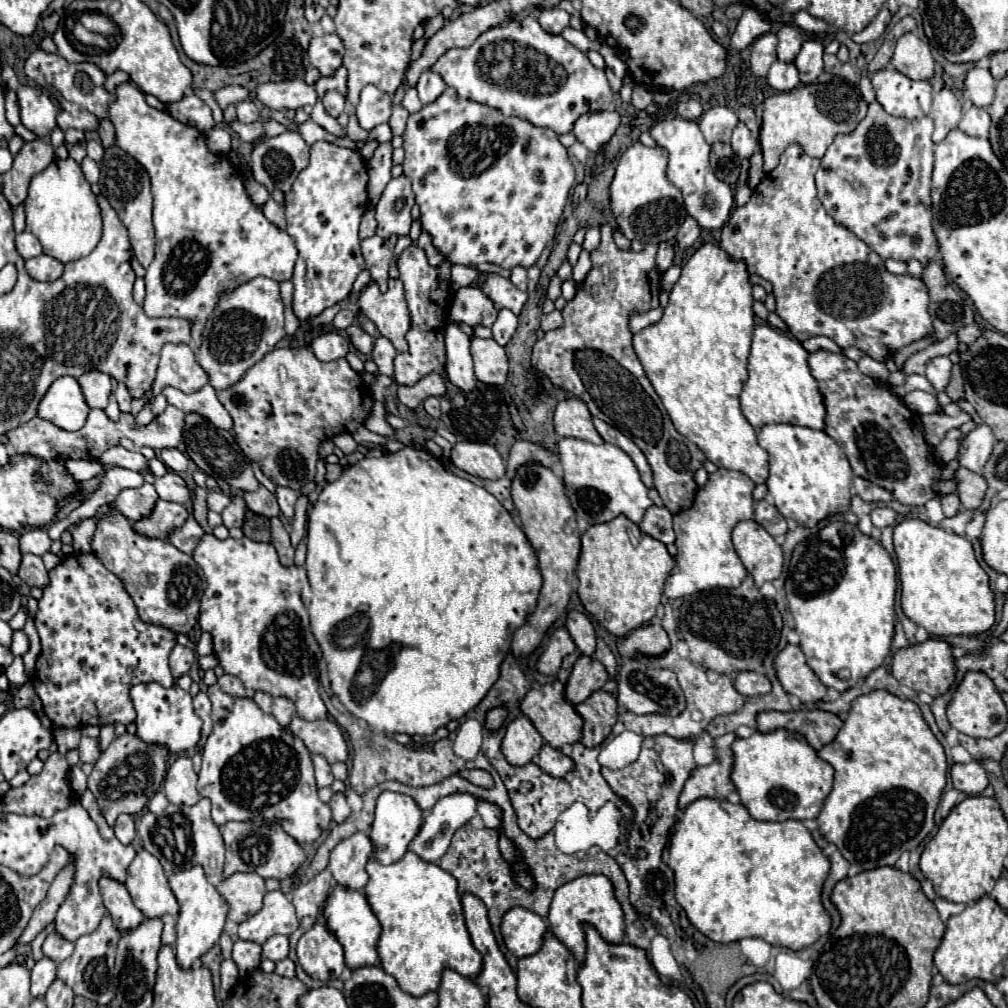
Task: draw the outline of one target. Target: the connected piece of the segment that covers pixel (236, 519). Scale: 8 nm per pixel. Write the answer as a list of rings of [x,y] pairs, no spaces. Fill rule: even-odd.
[[[230,495],[228,507],[222,511],[224,525],[226,525],[228,529],[232,529],[232,527],[242,527],[246,511],[248,511],[248,507],[244,505],[244,497],[242,497],[242,495]]]

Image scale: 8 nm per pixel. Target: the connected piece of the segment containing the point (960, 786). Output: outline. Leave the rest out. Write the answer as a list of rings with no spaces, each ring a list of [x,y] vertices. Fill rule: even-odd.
[[[978,761],[966,763],[966,765],[952,765],[950,769],[952,785],[958,791],[964,791],[968,795],[980,795],[988,787],[988,775],[984,767]]]

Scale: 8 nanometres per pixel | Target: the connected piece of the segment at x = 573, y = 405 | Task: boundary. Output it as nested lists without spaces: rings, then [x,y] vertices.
[[[578,397],[564,399],[556,405],[554,411],[554,431],[560,437],[574,437],[574,439],[584,439],[590,443],[602,443],[602,437],[592,425],[592,415],[584,401]]]

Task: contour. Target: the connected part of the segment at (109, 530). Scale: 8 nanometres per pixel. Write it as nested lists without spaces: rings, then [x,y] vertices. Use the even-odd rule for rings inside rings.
[[[112,503],[108,505],[110,511],[100,515],[96,525],[92,553],[122,581],[124,589],[134,599],[142,621],[188,633],[198,623],[200,601],[206,589],[204,573],[200,573],[200,567],[190,555],[172,547],[166,539],[144,537],[136,533],[132,521],[128,521],[122,513],[116,513]]]

